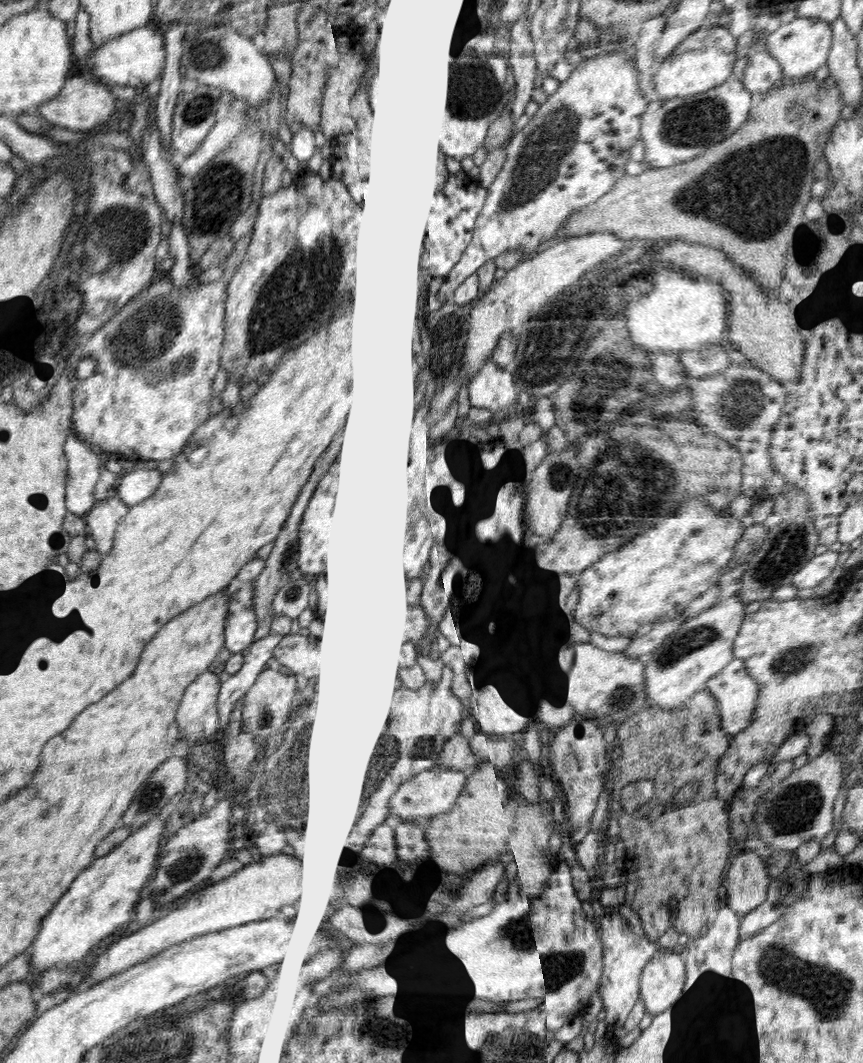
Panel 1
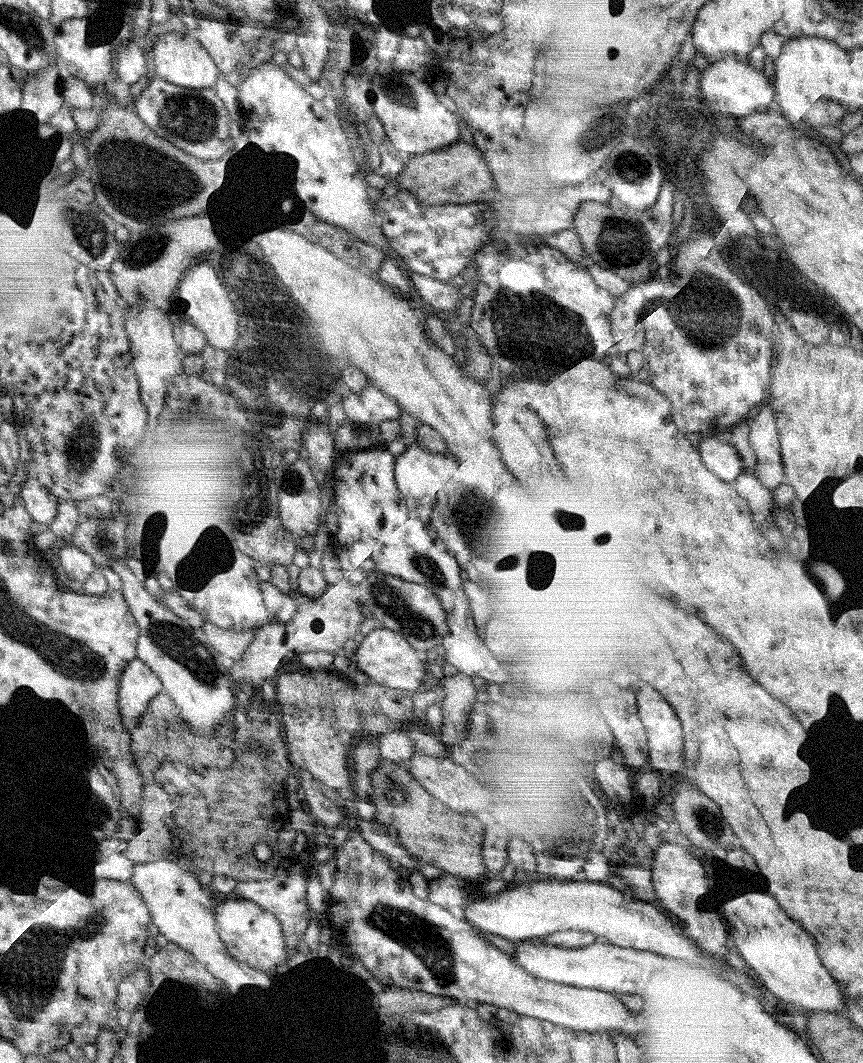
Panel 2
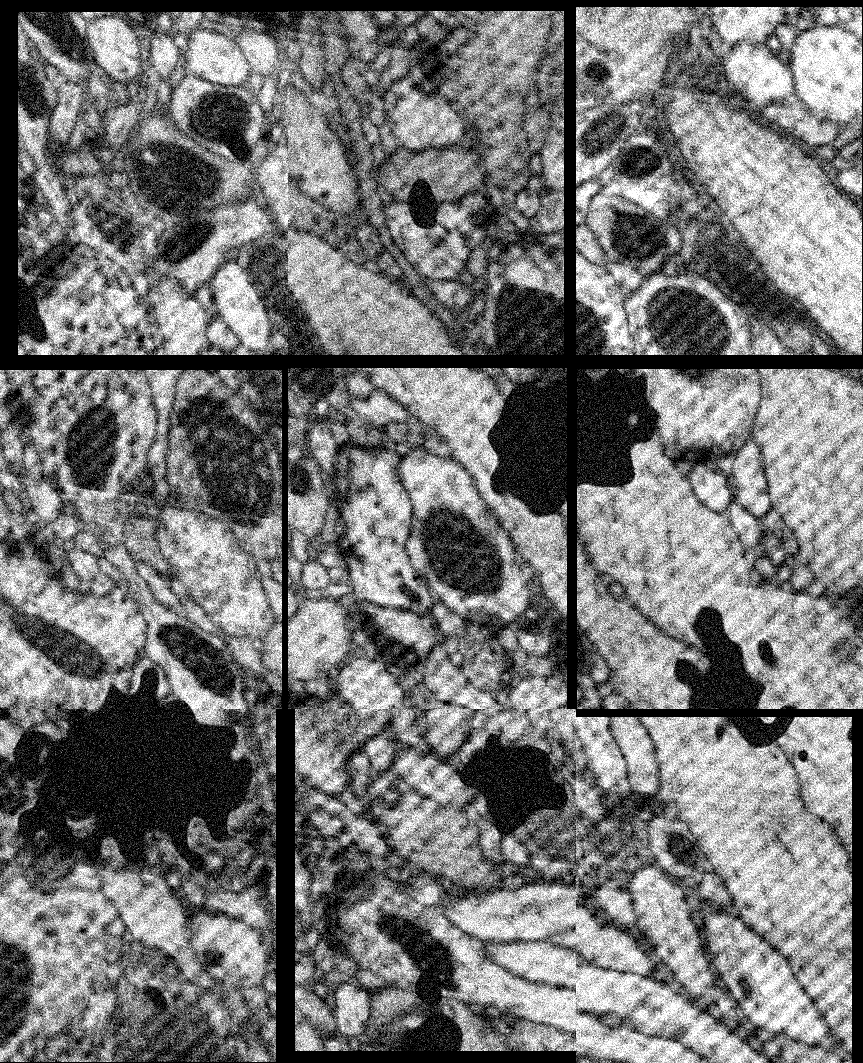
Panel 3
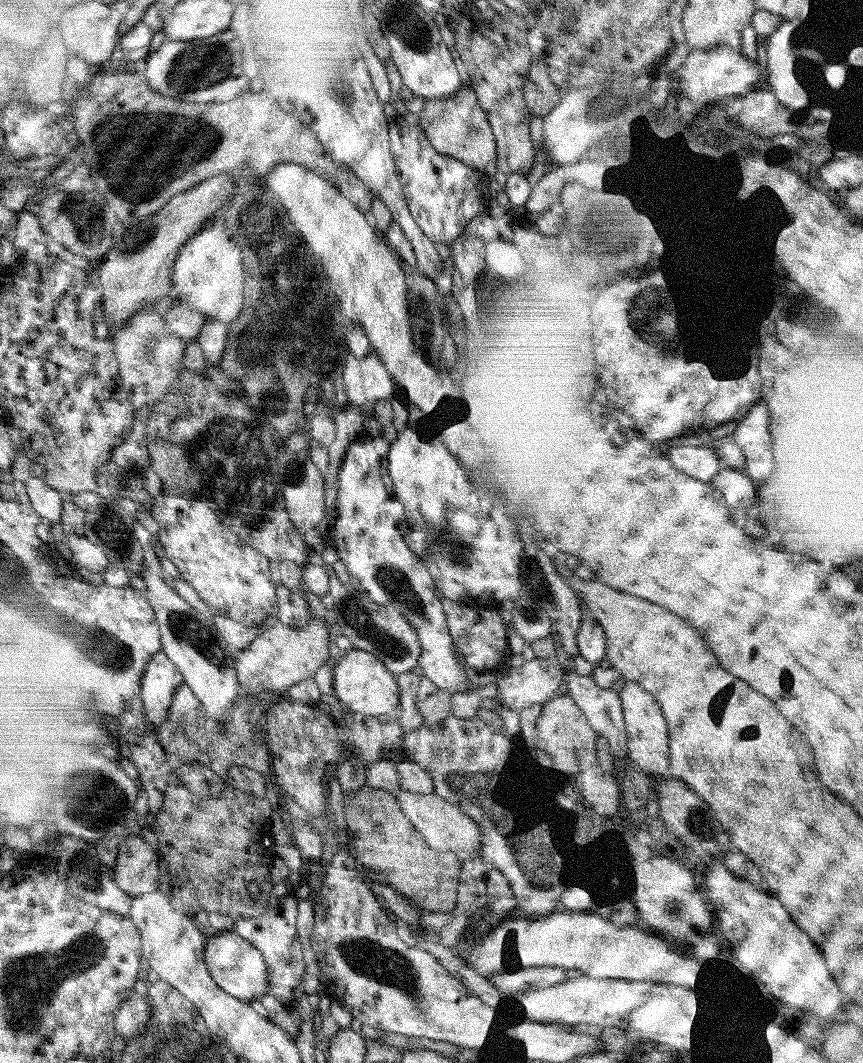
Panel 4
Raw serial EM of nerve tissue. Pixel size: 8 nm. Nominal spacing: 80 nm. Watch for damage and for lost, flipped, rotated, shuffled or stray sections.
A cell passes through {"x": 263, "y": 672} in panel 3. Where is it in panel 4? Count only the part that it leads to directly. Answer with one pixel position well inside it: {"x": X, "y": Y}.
{"x": 238, "y": 636}

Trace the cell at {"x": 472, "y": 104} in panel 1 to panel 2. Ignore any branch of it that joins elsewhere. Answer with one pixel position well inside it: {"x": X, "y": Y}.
{"x": 412, "y": 118}

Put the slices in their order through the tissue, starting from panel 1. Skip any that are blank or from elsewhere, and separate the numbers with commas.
1, 4, 2, 3

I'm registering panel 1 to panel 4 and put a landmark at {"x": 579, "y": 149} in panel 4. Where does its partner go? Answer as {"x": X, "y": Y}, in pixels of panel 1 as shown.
{"x": 245, "y": 101}

